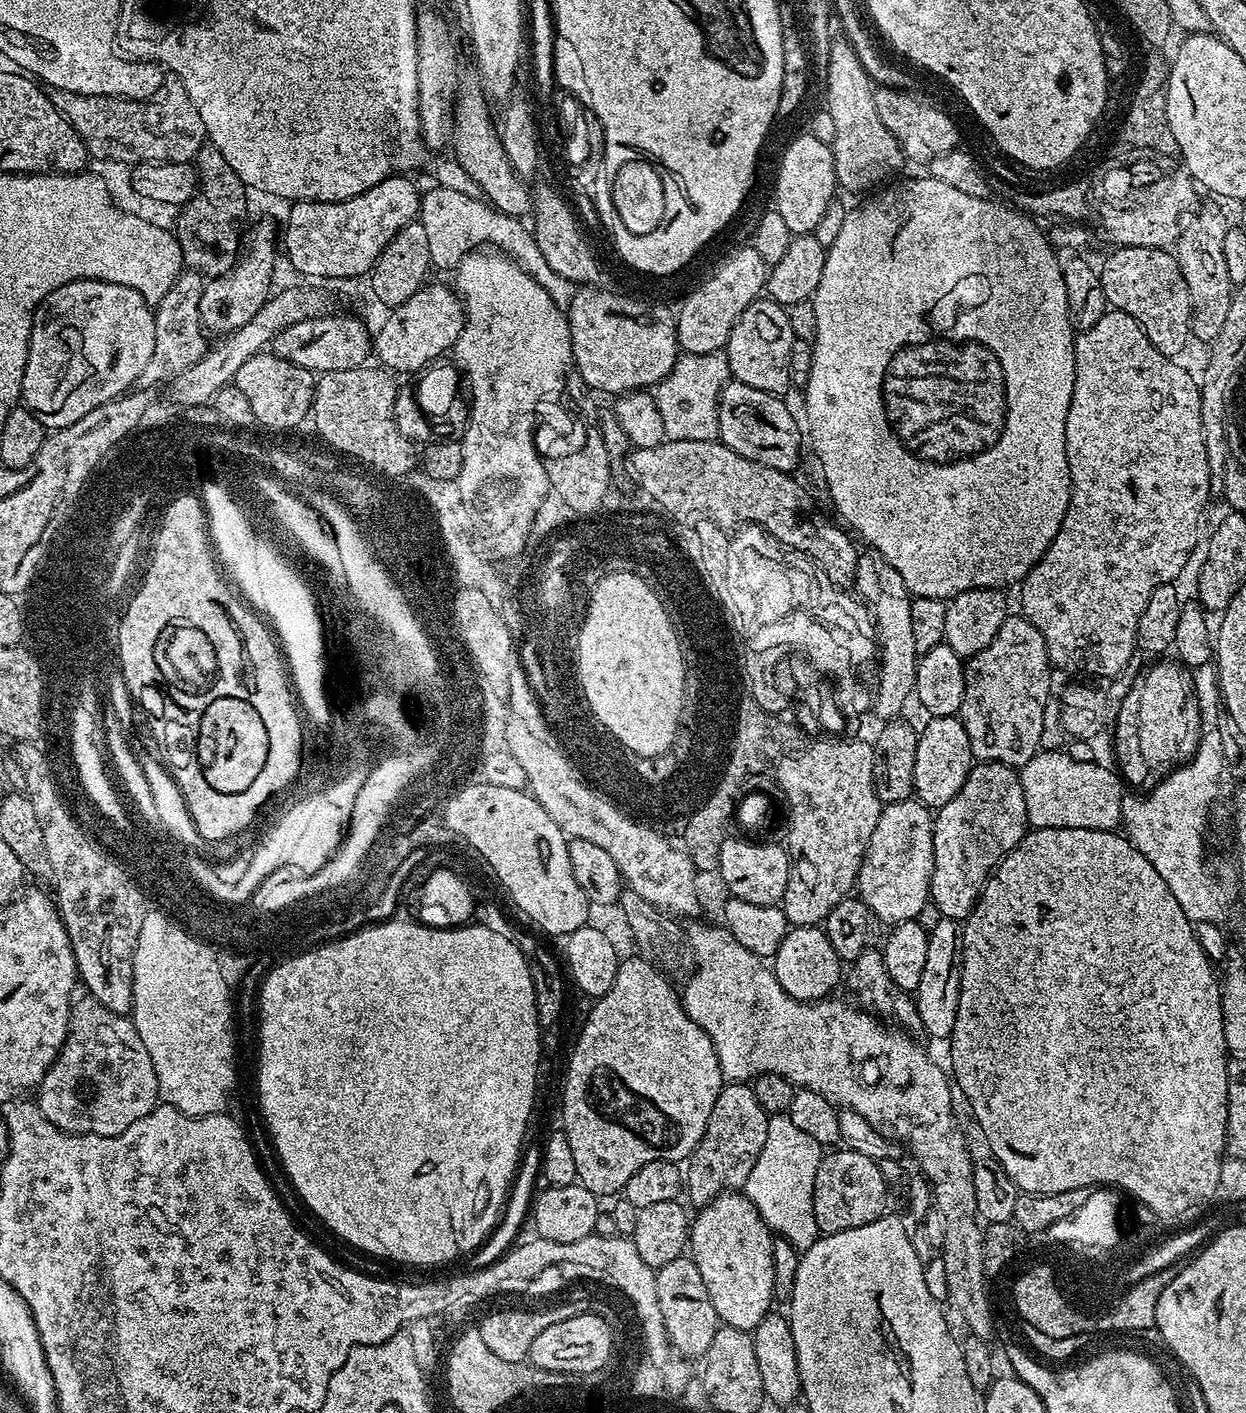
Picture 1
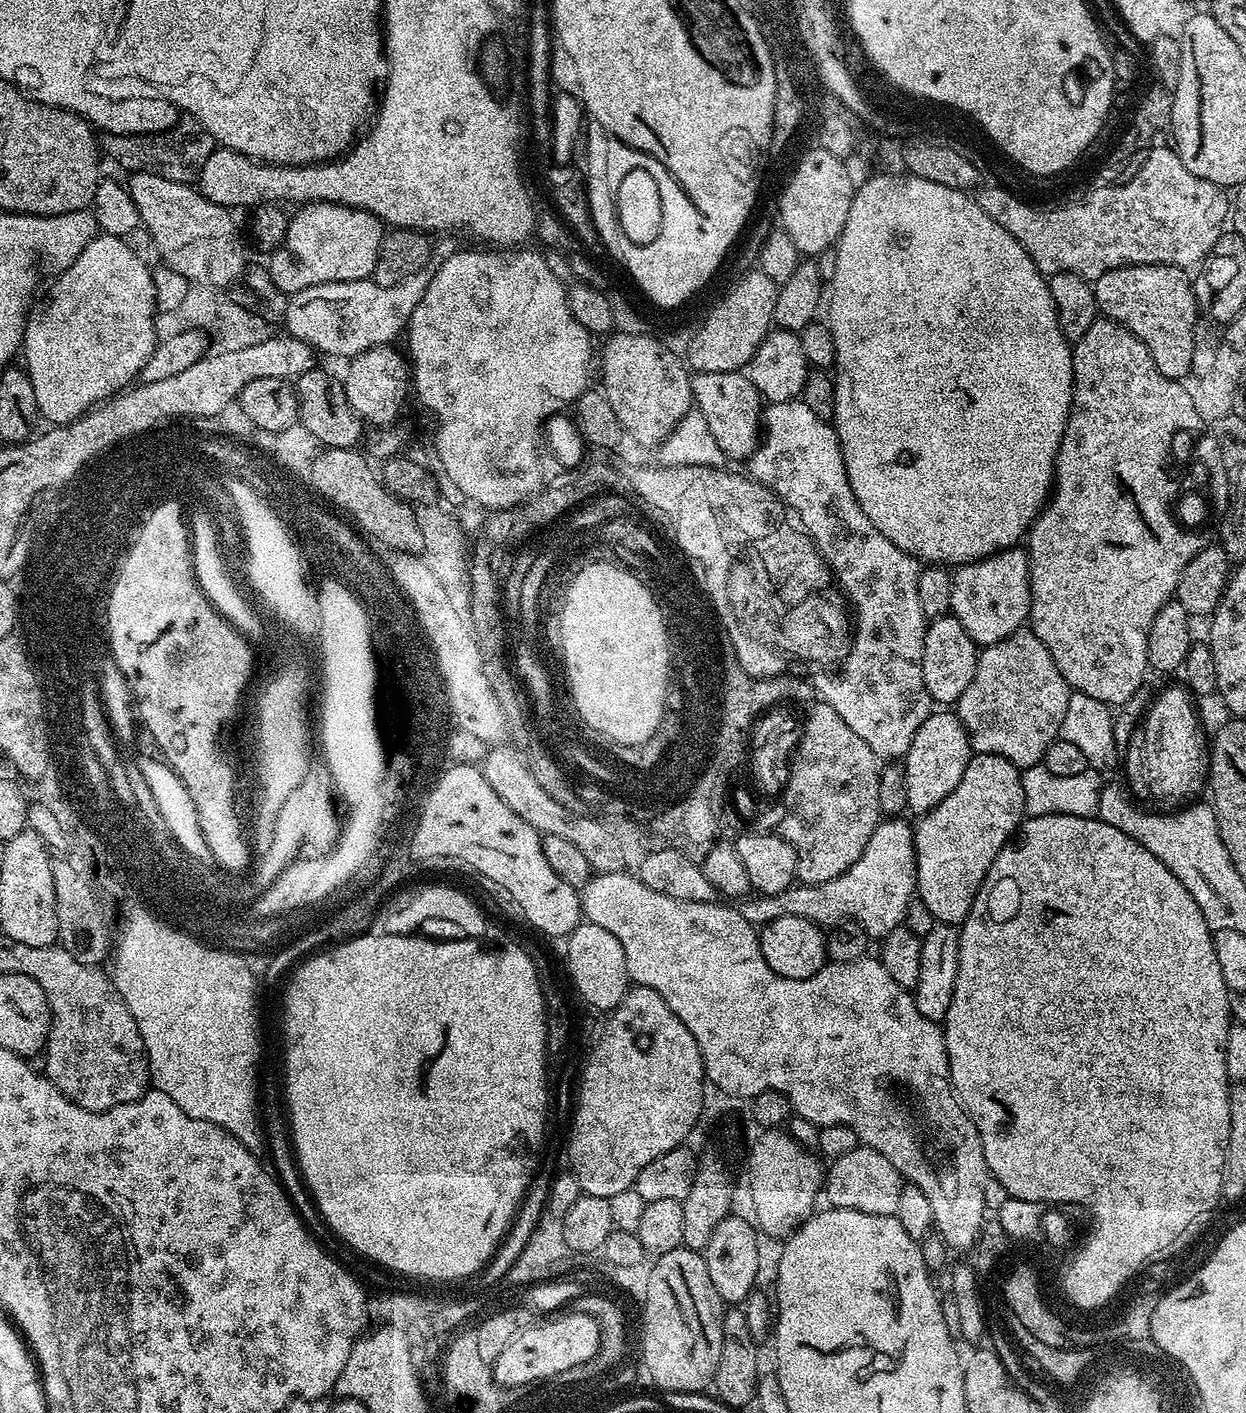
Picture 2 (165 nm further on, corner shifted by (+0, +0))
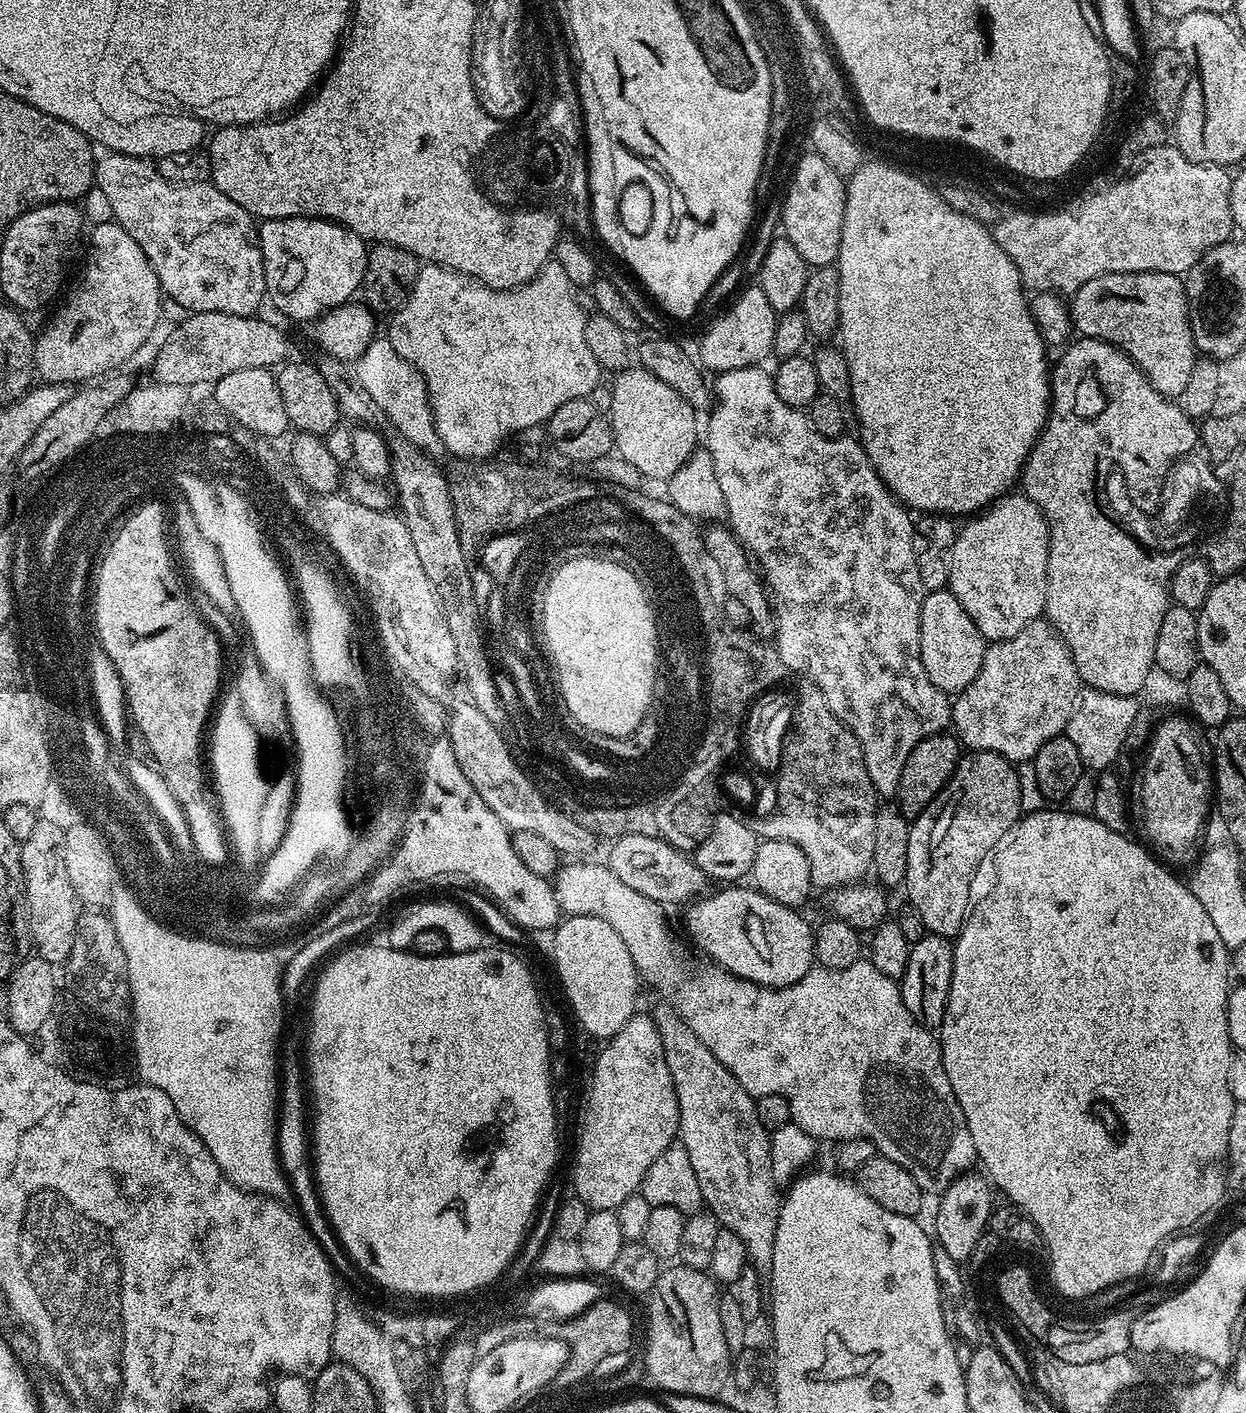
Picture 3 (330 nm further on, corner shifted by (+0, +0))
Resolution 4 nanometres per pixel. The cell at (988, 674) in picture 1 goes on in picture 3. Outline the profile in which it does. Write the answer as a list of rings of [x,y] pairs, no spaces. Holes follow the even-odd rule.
[[[1041,618],[1030,622],[1026,626],[1022,626],[1022,630],[1018,630],[1018,634],[1014,634],[1014,638],[997,640],[989,643],[987,647],[985,647],[984,657],[982,658],[982,670],[978,670],[978,678],[974,678],[974,682],[970,682],[970,686],[966,686],[966,690],[959,693],[959,695],[952,700],[951,727],[954,729],[955,735],[965,749],[974,752],[993,752],[1013,762],[1032,762],[1035,755],[1038,754],[1038,750],[1042,749],[1042,746],[1045,745],[1046,742],[1049,742],[1049,740],[1055,736],[1061,735],[1061,733],[1067,729],[1070,718],[1076,709],[1076,703],[1080,701],[1081,691],[1082,681],[1078,670],[1074,666],[1072,651],[1066,646],[1063,638],[1056,633],[1055,628],[1048,623],[1047,619]]]

